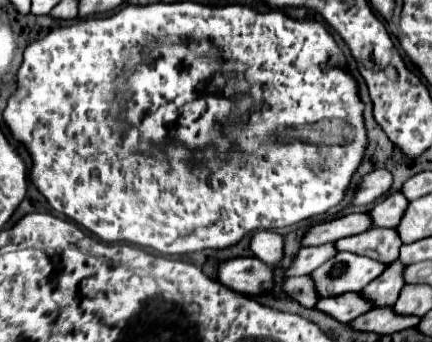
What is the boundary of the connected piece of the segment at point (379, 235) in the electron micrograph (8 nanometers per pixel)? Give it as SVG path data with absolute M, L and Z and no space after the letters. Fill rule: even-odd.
M375 227L375 229L369 229L367 233L345 237L341 241L337 241L335 245L339 251L373 257L373 259L385 261L385 265L387 265L399 257L399 249L403 243L401 243L397 229Z

